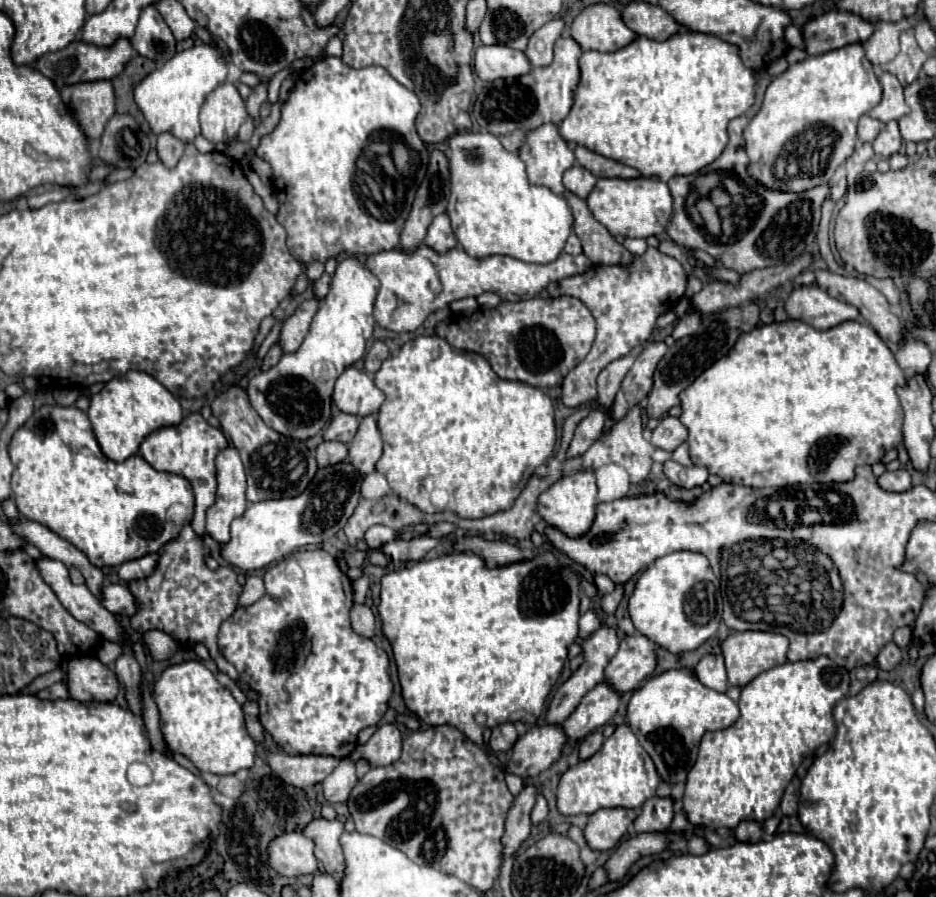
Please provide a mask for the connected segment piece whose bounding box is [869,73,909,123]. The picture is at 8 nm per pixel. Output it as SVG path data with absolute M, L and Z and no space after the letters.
M883 73L879 77L879 83L883 87L883 99L877 107L873 107L869 111L869 115L873 119L879 119L883 123L887 121L893 121L893 119L901 119L903 115L907 115L909 107L907 103L903 101L903 87L901 83L895 79L895 75L891 73Z

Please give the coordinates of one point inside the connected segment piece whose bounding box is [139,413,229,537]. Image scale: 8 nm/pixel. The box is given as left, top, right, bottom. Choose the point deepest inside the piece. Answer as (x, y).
(189, 449)

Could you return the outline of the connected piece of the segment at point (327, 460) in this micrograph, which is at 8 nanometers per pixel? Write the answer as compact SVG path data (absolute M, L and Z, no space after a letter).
M323 441L317 447L317 463L319 467L329 467L329 465L337 465L341 461L347 459L347 445L339 443L339 441Z

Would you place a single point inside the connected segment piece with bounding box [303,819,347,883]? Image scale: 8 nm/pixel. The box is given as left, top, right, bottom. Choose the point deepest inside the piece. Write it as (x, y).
(326, 834)

